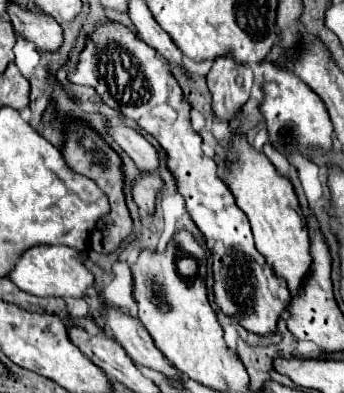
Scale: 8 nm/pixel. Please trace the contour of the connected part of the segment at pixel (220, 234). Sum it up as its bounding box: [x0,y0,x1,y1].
[69,21,291,335]

